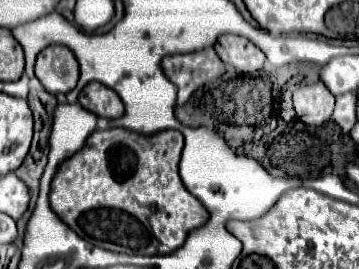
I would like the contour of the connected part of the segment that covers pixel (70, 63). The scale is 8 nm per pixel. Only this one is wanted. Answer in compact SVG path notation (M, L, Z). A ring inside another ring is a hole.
M50 45L38 53L36 77L48 93L68 93L78 83L78 61L68 47Z

